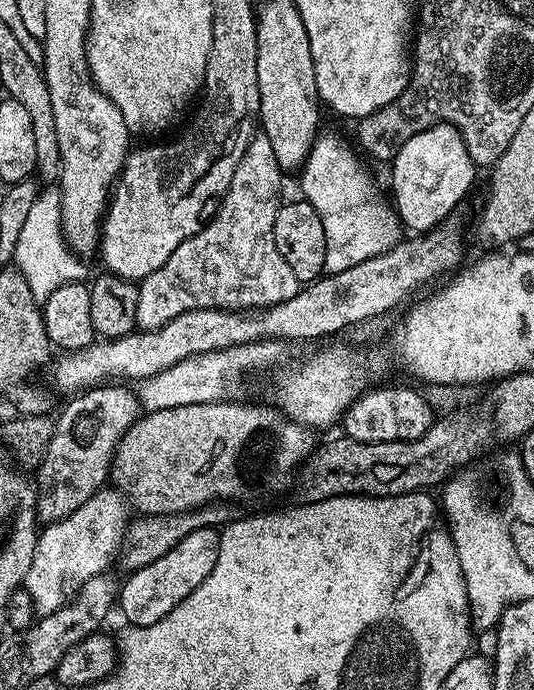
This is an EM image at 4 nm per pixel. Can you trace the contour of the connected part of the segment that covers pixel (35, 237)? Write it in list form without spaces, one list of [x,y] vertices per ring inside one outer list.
[[[48,186],[30,206],[30,214],[26,214],[26,222],[22,222],[22,234],[18,234],[18,242],[14,253],[15,267],[19,268],[38,302],[43,302],[58,286],[75,284],[83,281],[84,264],[79,255],[73,252],[67,237],[64,235],[64,222],[60,209],[60,189]]]

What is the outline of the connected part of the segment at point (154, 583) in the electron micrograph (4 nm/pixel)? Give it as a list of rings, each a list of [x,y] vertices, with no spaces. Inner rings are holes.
[[[202,527],[194,529],[186,538],[178,542],[162,558],[150,562],[146,566],[135,569],[129,580],[125,579],[120,587],[118,597],[118,612],[125,616],[127,622],[134,628],[145,628],[170,614],[178,602],[182,602],[214,570],[214,562],[218,558],[218,546],[220,537],[215,527]]]

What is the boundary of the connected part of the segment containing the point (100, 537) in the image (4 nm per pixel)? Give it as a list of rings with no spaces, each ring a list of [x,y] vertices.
[[[115,487],[93,491],[92,497],[74,514],[51,521],[36,538],[34,562],[26,581],[28,596],[41,617],[49,615],[69,603],[82,590],[84,583],[95,575],[107,573],[113,566],[116,551],[121,551],[130,525],[130,504],[124,492]]]

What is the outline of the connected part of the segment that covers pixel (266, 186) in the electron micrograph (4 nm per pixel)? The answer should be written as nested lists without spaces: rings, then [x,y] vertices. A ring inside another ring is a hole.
[[[253,135],[212,219],[198,234],[182,242],[161,268],[139,281],[137,329],[160,328],[183,312],[200,308],[265,310],[300,292],[300,280],[294,278],[278,254],[278,246],[274,246],[272,227],[282,203],[280,175],[274,146],[264,135]]]

